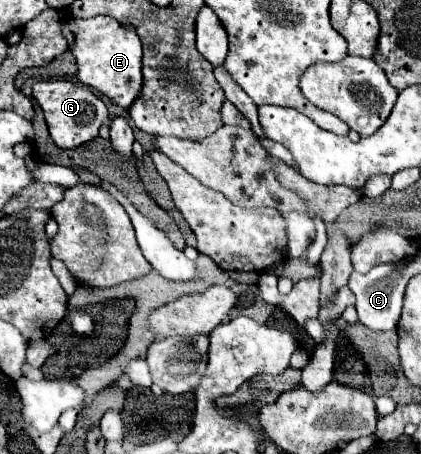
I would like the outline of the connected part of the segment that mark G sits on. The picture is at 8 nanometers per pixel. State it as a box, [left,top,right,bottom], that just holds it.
[32,79,108,149]

